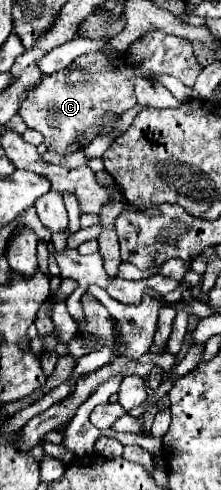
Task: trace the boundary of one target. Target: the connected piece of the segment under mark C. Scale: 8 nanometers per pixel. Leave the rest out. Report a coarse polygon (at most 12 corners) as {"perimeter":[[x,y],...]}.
{"perimeter":[[154,30],[116,58],[82,54],[18,114],[50,152],[90,144],[136,104],[132,76],[194,86],[184,38]]}

